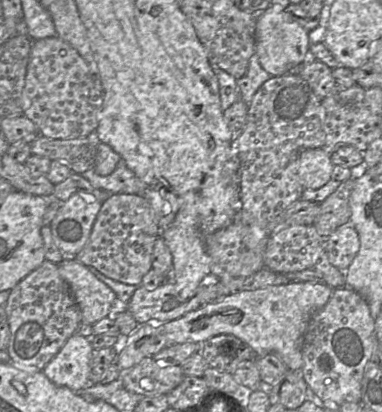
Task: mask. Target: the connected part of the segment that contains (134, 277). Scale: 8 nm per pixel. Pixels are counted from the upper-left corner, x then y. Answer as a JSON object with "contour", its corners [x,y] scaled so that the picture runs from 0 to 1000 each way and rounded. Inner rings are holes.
{"contour":[[[296,471],[267,493],[233,580],[196,629],[228,648],[246,648],[288,677],[366,694],[374,670],[398,650],[398,612],[414,573],[421,573],[421,566],[406,541],[403,517],[377,478],[351,471]]]}

